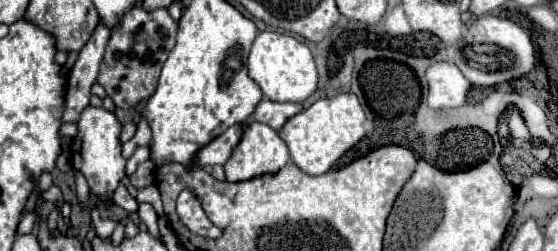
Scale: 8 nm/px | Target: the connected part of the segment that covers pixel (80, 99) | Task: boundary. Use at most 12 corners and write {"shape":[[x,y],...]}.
{"shape":[[98,24],[66,76],[62,122],[78,122],[90,102],[110,28]]}

